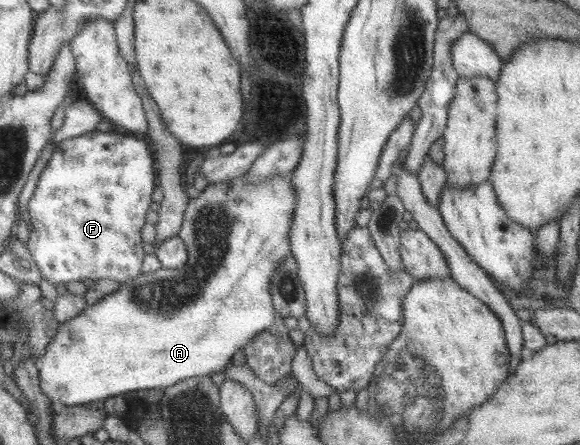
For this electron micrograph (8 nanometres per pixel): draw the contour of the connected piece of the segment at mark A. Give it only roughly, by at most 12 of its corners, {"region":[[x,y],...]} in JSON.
{"region":[[290,176],[206,184],[187,262],[120,284],[39,364],[82,406],[223,371],[273,324]]}

